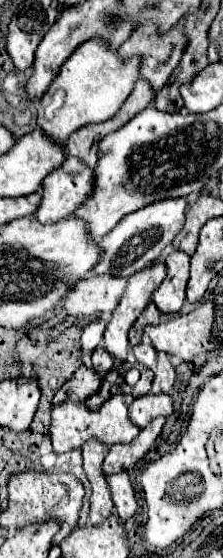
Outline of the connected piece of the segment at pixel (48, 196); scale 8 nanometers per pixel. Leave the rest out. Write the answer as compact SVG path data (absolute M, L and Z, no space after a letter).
M69 157L57 171L45 177L43 199L35 217L43 223L67 219L89 193L93 193L93 169L77 161L77 157Z

